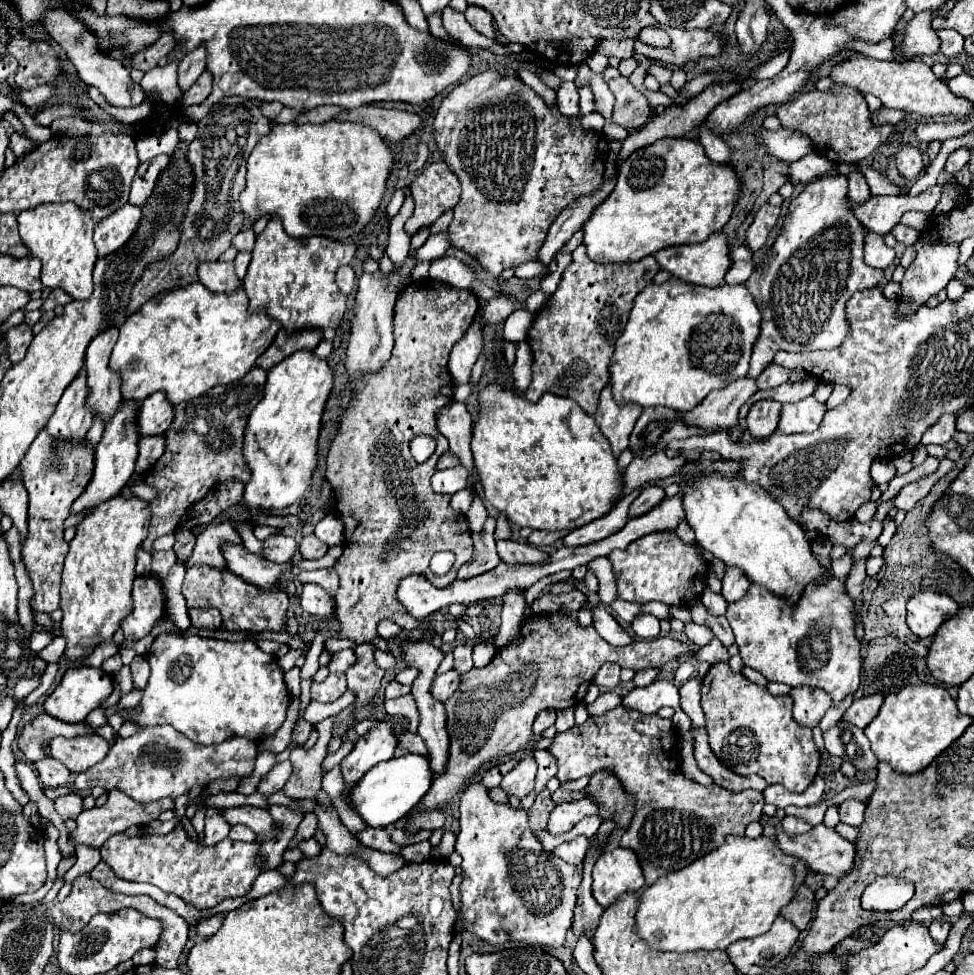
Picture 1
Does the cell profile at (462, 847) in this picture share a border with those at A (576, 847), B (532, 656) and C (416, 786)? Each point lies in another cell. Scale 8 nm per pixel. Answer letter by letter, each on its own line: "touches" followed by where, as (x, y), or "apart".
A: touches (564, 859)
B: touches (464, 788)
C: apart

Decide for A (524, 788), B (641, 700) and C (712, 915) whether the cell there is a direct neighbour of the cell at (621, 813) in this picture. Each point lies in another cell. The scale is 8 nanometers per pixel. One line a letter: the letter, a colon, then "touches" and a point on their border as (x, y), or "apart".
A: apart
B: apart
C: apart

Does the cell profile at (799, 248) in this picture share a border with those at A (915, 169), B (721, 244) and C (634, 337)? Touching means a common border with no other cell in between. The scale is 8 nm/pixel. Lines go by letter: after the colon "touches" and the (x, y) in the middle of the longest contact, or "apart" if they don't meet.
A: apart
B: apart
C: touches (759, 324)

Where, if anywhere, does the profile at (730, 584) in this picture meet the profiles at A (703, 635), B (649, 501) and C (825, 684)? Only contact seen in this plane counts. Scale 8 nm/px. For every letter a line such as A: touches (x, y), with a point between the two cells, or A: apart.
A: apart
B: apart
C: touches (743, 597)

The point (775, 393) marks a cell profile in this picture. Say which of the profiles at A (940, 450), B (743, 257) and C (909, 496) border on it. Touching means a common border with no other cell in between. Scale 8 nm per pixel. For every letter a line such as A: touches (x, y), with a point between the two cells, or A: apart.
A: apart
B: apart
C: apart

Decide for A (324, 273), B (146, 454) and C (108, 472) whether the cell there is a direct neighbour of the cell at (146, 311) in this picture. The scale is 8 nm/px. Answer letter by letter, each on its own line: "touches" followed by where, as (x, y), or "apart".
A: touches (259, 309)
B: touches (151, 436)
C: touches (135, 414)

